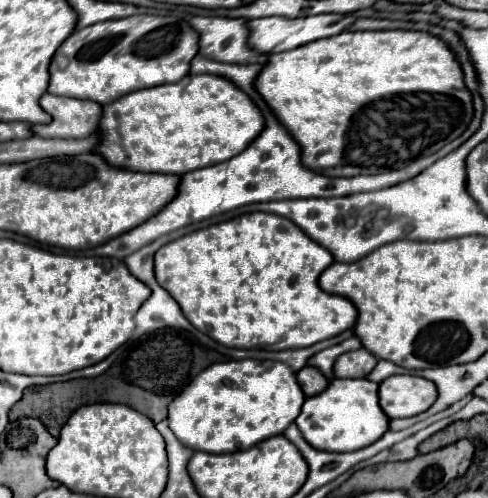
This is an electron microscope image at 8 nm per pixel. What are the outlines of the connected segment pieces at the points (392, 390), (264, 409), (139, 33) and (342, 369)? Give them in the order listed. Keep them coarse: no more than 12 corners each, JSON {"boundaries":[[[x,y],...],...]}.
{"boundaries":[[[391,376],[379,384],[389,418],[409,418],[435,402],[433,382]],[[273,360],[211,364],[169,404],[191,450],[279,436],[305,394]],[[175,16],[75,30],[49,94],[101,106],[179,82],[199,50]],[[365,348],[341,354],[335,378],[365,378],[377,358]]]}

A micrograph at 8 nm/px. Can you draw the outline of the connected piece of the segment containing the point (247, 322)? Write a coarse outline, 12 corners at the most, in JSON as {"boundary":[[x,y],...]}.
{"boundary":[[251,212],[165,244],[155,278],[231,348],[313,346],[357,310],[329,250]]}

